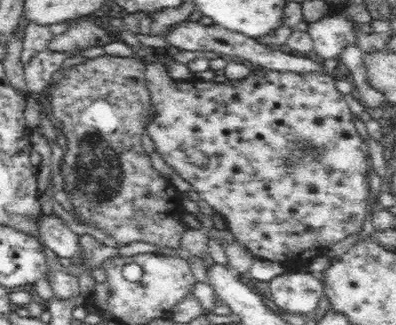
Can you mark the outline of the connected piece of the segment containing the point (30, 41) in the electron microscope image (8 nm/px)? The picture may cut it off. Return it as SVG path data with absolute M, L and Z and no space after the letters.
M73 20L63 21L55 25L38 25L38 23L30 23L24 31L22 62L25 64L31 61L32 57L40 51L47 50L49 41L57 35L61 35Z

